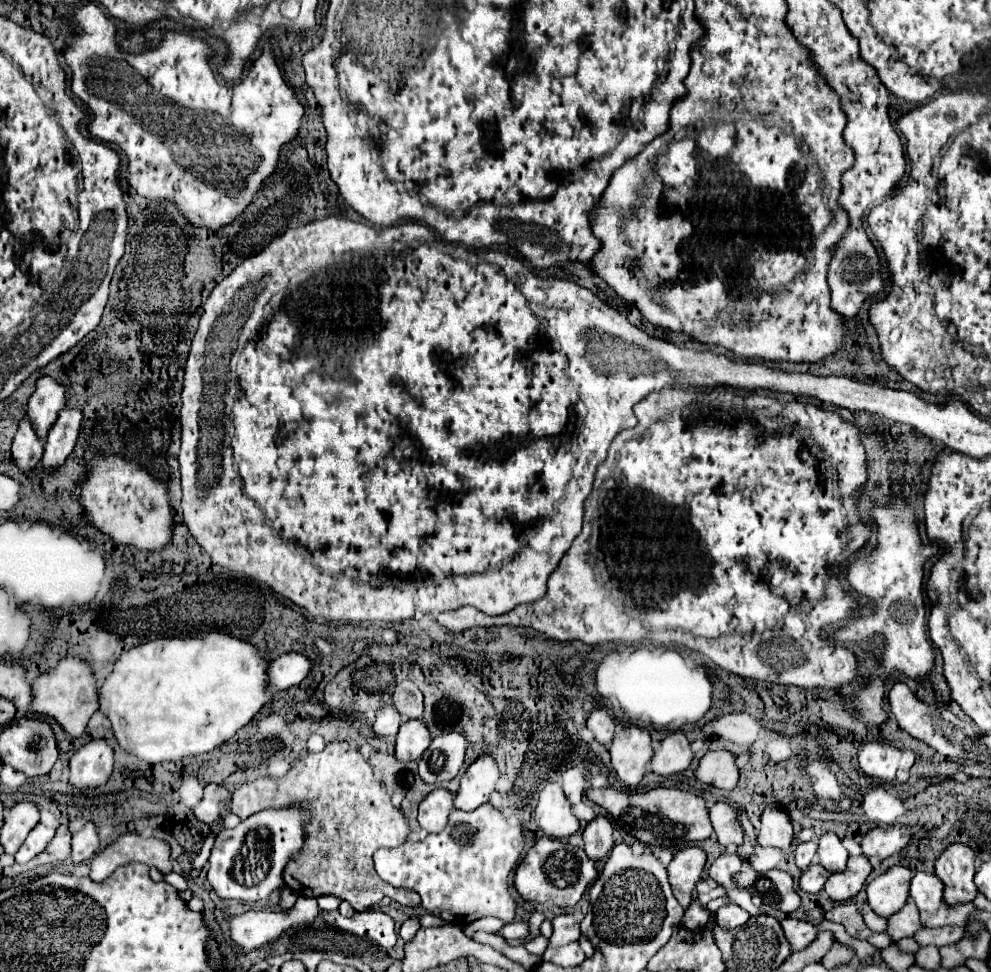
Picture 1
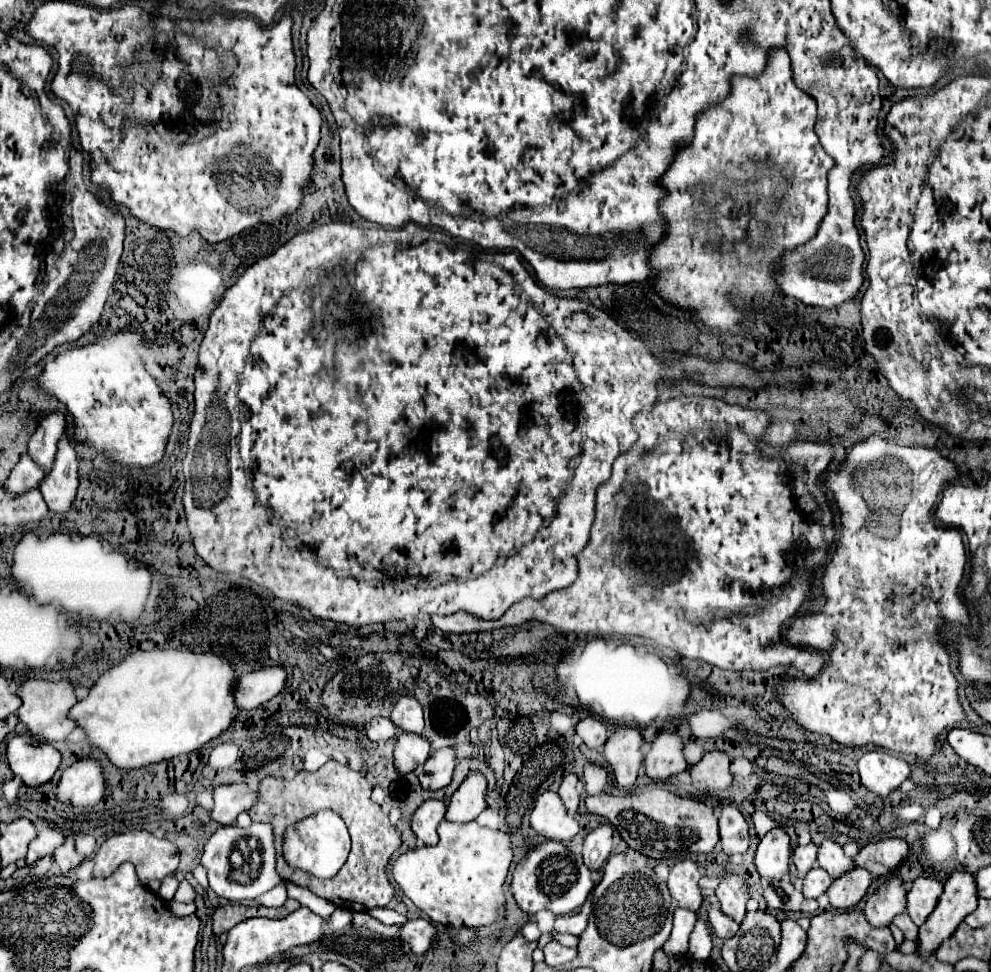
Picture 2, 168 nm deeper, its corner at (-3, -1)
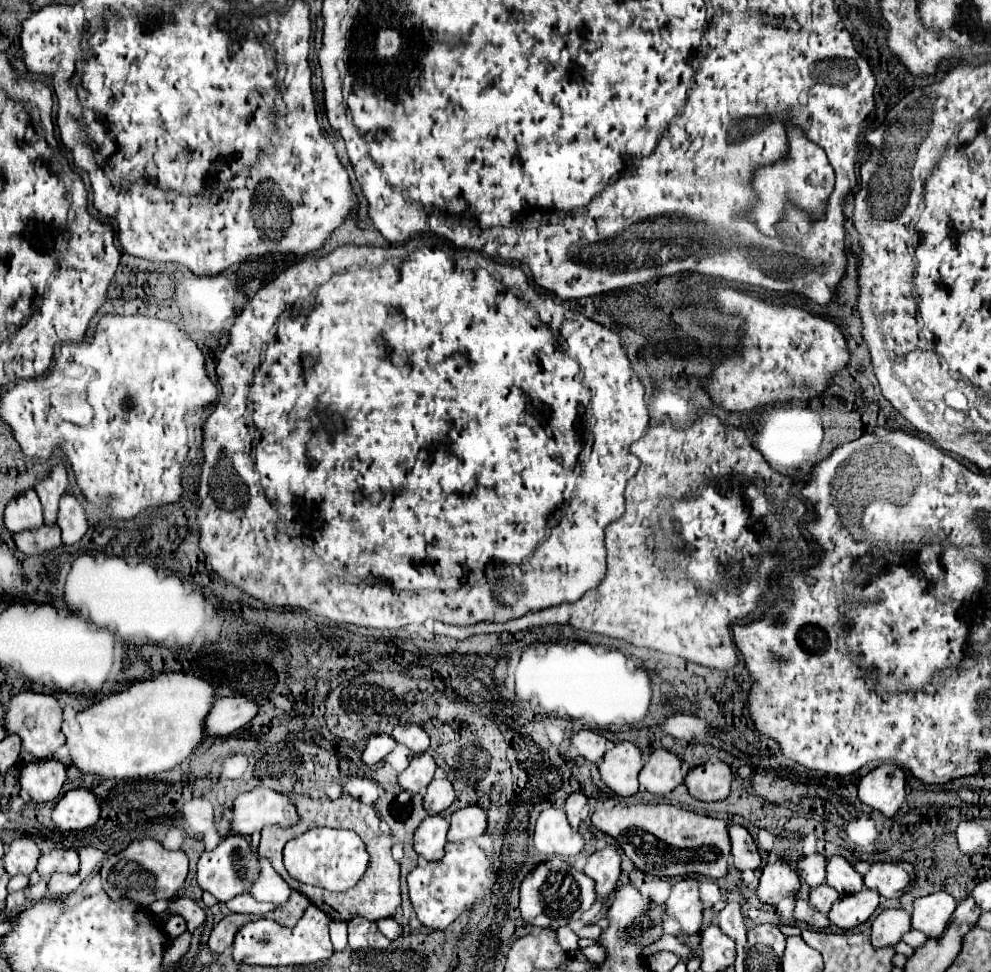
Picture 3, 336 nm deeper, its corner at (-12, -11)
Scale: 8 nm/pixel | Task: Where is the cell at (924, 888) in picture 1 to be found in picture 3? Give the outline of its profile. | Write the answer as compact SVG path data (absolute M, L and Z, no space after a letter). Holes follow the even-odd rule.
M932 893L914 901L912 927L922 931L926 937L940 937L946 923L956 909L956 901L948 893Z

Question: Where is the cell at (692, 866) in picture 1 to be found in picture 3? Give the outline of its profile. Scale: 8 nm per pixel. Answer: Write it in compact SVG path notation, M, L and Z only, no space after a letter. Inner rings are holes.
M684 879L684 881L678 881L674 887L672 887L672 893L666 901L666 909L668 909L668 915L674 915L680 925L682 925L682 933L696 933L702 925L702 901L700 901L700 895L698 895L698 879Z

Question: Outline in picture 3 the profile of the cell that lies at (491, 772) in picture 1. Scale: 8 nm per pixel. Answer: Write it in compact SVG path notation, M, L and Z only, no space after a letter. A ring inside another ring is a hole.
M470 805L470 807L458 809L450 819L448 841L476 839L486 831L486 825L488 825L488 817L480 805Z

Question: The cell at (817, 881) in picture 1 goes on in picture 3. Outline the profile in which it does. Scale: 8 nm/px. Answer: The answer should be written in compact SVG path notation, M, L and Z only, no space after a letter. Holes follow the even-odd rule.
M822 883L820 887L816 887L816 889L810 891L810 905L816 907L824 915L830 911L832 903L838 901L838 899L840 899L840 893L834 887L828 887L826 883Z

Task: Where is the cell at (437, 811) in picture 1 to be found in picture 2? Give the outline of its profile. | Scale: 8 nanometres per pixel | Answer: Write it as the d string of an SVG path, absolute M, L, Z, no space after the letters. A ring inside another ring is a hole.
M437 799L425 801L415 811L415 815L411 819L411 829L423 845L435 845L437 843L437 825L445 817L445 811L447 811L447 805L443 801L437 801Z

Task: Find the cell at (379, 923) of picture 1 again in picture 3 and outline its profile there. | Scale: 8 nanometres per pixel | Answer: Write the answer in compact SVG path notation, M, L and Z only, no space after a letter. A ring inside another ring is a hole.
M228 835L220 841L220 845L214 851L204 851L198 861L198 885L204 891L210 891L218 901L226 903L234 899L236 895L248 893L252 889L252 883L258 879L260 863L254 855L250 843L242 835Z

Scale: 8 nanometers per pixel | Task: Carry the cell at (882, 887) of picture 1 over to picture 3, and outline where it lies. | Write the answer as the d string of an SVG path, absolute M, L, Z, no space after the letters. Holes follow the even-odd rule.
M884 909L872 923L872 947L894 947L910 929L910 915L904 909Z

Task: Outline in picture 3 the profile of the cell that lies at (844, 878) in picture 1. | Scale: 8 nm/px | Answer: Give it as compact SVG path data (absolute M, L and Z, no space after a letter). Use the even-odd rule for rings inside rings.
M864 887L860 893L856 895L848 895L838 899L828 917L834 925L838 925L844 931L850 931L854 927L858 927L860 923L864 923L878 907L878 899L880 895L868 887Z

